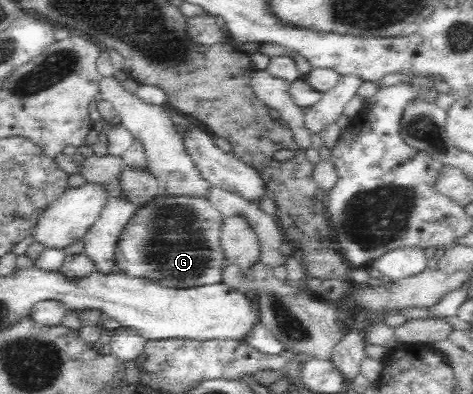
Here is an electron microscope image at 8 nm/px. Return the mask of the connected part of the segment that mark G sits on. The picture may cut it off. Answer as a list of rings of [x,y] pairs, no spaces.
[[[160,188],[149,202],[137,206],[118,234],[113,247],[114,268],[124,275],[176,289],[220,283],[225,267],[220,244],[222,223],[222,212],[207,197],[172,195]]]

